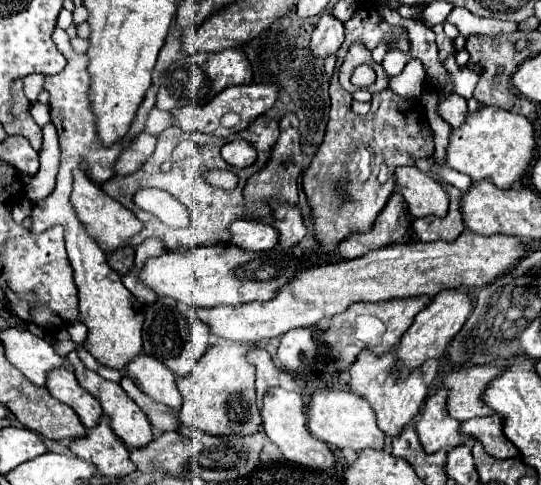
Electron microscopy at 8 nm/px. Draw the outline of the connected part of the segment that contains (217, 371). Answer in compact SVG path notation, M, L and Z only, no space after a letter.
M216 338L206 350L196 368L178 380L178 390L184 396L180 420L186 426L196 426L206 434L254 434L262 424L260 410L256 406L254 366L246 362L248 350L258 346L256 342L226 342Z

